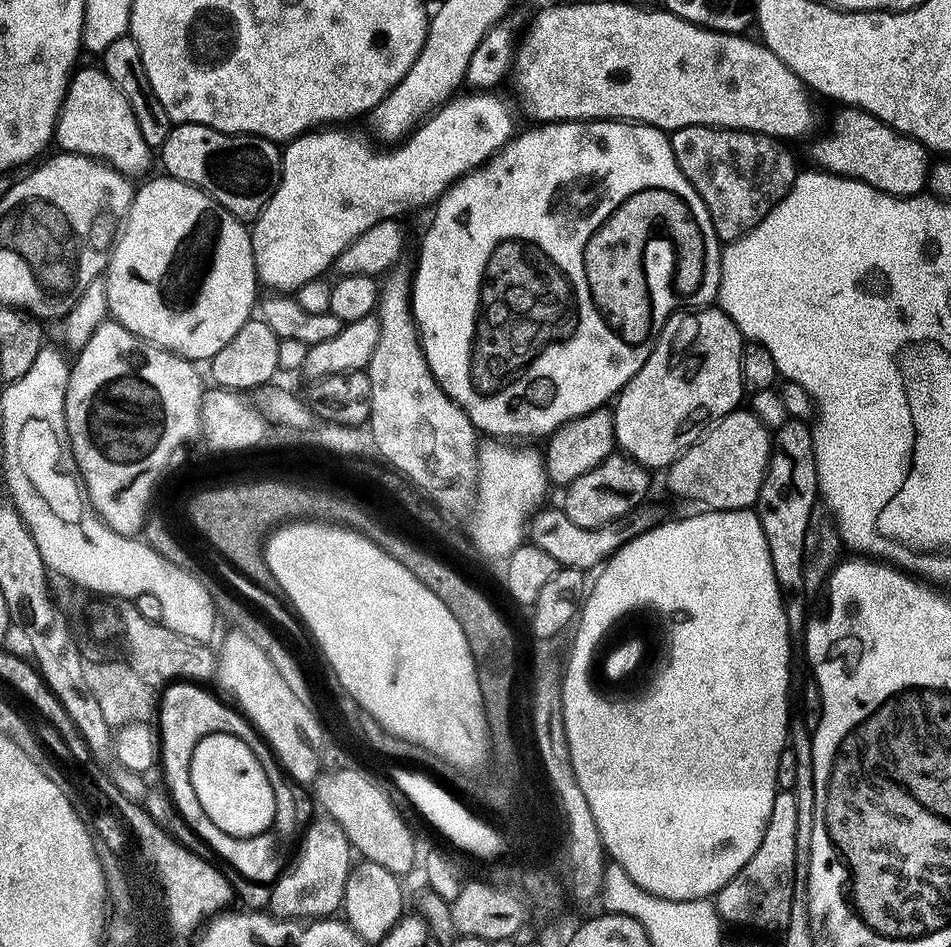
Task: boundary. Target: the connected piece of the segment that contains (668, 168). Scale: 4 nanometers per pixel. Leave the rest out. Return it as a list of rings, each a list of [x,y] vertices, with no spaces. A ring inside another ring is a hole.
[[[557,120],[555,122],[544,122],[539,126],[532,126],[529,132],[521,131],[512,137],[507,144],[503,144],[493,156],[481,164],[479,168],[472,169],[465,176],[455,180],[452,185],[440,195],[440,199],[434,205],[436,213],[432,216],[432,225],[420,244],[420,261],[416,264],[416,272],[412,276],[412,316],[416,320],[416,326],[420,330],[420,342],[424,346],[424,357],[428,359],[430,370],[438,382],[440,389],[451,398],[458,406],[462,406],[464,413],[470,418],[470,422],[476,427],[477,433],[488,438],[508,438],[504,436],[542,436],[548,438],[552,432],[579,416],[603,409],[624,387],[642,370],[646,358],[652,353],[652,346],[657,336],[664,328],[664,324],[673,312],[681,306],[689,309],[702,308],[711,305],[720,294],[720,254],[722,242],[716,236],[714,226],[710,222],[710,214],[702,202],[702,198],[690,186],[690,182],[682,174],[678,162],[674,158],[671,139],[659,128],[652,128],[649,124],[637,124],[626,120]],[[503,240],[516,240],[508,248],[508,264],[488,264],[492,251],[499,246]]]

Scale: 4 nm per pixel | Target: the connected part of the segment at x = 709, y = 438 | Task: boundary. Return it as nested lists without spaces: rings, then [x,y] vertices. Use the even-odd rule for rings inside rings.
[[[753,411],[731,412],[668,465],[668,488],[684,500],[701,500],[704,503],[701,505],[708,510],[725,512],[752,508],[766,478],[772,445],[773,433]]]

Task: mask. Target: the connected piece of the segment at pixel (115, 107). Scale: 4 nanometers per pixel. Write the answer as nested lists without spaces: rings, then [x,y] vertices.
[[[80,66],[73,71],[64,104],[60,107],[60,116],[56,119],[54,144],[61,152],[101,160],[129,178],[143,177],[152,160],[154,164],[154,149],[148,145],[146,138],[142,138],[142,130],[138,130],[138,121],[134,119],[134,110],[130,110],[130,102],[126,102],[126,94],[110,82],[100,66]]]

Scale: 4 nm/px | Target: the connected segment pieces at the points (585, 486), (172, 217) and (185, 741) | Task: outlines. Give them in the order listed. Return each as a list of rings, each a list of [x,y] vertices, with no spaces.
[[[613,454],[605,458],[600,465],[594,466],[581,477],[574,478],[563,489],[563,512],[577,526],[594,528],[606,526],[615,519],[622,518],[645,503],[648,492],[649,469],[640,465],[631,456]]]
[[[160,174],[157,180],[145,179],[144,185],[135,189],[132,197],[132,205],[128,207],[127,217],[122,225],[122,231],[117,235],[112,252],[108,255],[108,267],[106,269],[106,279],[108,282],[108,310],[111,319],[117,324],[126,326],[135,336],[140,336],[143,340],[149,340],[151,344],[164,348],[167,352],[175,352],[178,356],[183,356],[185,360],[193,362],[211,361],[212,357],[218,354],[228,342],[230,342],[243,324],[253,319],[254,309],[258,304],[258,277],[256,275],[256,263],[252,253],[252,237],[245,221],[232,212],[228,212],[212,196],[207,196],[201,188],[190,186],[181,180],[173,180],[167,174]]]
[[[173,682],[163,689],[160,704],[158,703],[158,764],[164,767],[164,784],[166,795],[175,808],[176,814],[183,820],[183,827],[189,832],[192,831],[210,851],[216,856],[221,856],[230,867],[233,868],[235,875],[242,879],[250,880],[254,883],[271,885],[278,876],[276,870],[276,841],[277,837],[272,834],[261,834],[259,836],[228,836],[200,808],[198,794],[194,794],[194,782],[190,782],[190,762],[194,758],[194,746],[202,742],[202,738],[213,736],[219,732],[225,732],[231,736],[236,736],[243,744],[261,744],[265,741],[264,737],[244,715],[243,711],[237,710],[231,703],[223,704],[216,696],[211,696],[207,692],[207,687],[201,686],[196,682]]]

